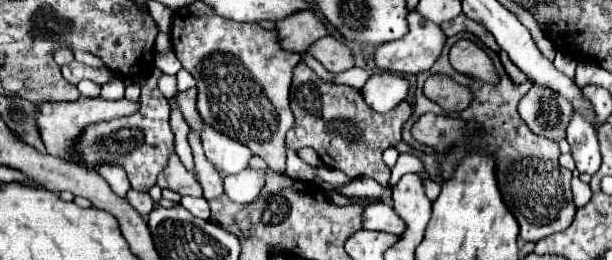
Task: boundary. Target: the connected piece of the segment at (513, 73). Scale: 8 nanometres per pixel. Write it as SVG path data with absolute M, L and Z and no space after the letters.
M500 51L500 61L502 61L502 65L504 65L504 69L506 69L506 73L510 75L510 79L514 81L514 83L524 83L524 81L528 81L528 77L510 61L510 57L504 53L504 51Z

